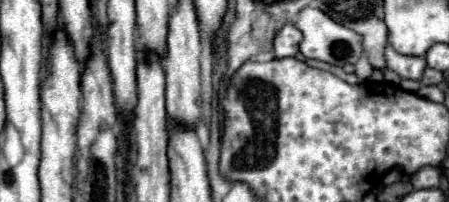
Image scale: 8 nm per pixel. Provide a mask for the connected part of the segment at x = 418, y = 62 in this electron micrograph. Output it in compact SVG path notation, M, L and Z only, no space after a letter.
M386 45L386 63L402 79L416 79L416 81L420 81L422 71L426 69L424 57L404 57L404 55L396 53L390 45Z

